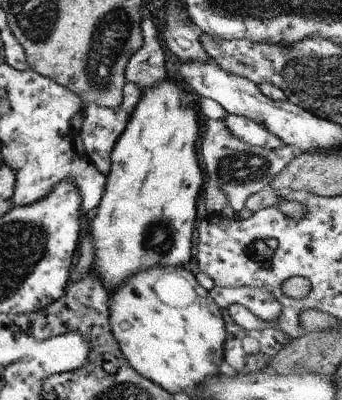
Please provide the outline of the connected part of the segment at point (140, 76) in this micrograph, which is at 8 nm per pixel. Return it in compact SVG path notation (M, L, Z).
M149 18L141 20L140 28L144 44L129 60L126 67L126 80L137 84L141 89L153 89L167 78L165 56L159 44L155 24Z

